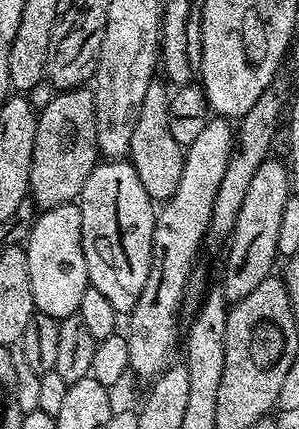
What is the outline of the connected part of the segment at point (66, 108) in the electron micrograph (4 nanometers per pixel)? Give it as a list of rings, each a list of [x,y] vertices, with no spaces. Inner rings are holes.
[[[79,88],[55,93],[51,103],[38,111],[29,193],[35,207],[51,210],[66,202],[74,202],[81,195],[84,180],[88,180],[99,161],[93,89]]]

